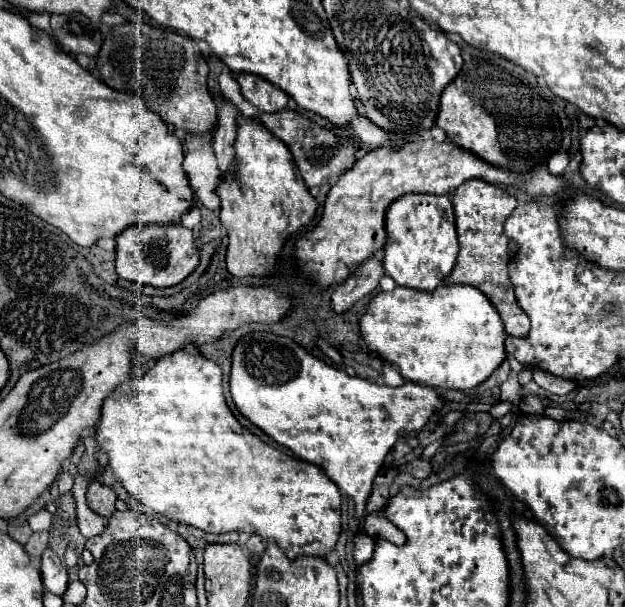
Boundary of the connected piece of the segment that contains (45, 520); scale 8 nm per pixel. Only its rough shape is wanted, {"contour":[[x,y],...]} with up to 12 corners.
{"contour":[[45,510],[28,519],[35,532],[51,528],[52,515]]}

